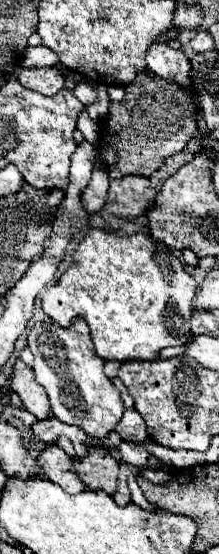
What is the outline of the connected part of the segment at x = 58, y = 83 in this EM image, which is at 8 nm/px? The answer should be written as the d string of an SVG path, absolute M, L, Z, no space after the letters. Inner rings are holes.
M22 68L18 82L44 96L52 96L64 88L64 78L54 68Z

